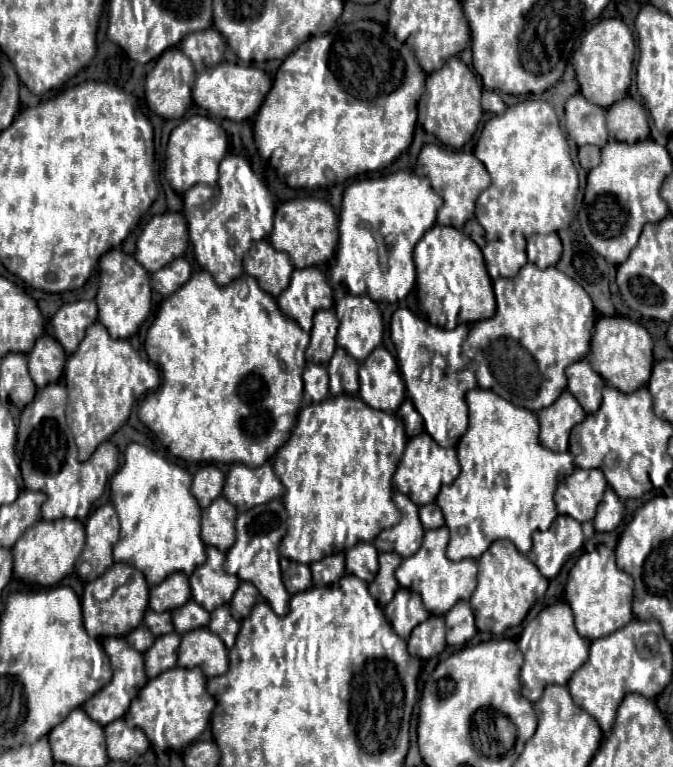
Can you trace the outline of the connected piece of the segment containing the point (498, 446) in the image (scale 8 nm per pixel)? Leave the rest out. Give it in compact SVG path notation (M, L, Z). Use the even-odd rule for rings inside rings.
M476 387L466 393L466 405L470 411L470 423L468 431L462 435L456 447L462 473L452 485L442 487L436 497L436 503L444 511L444 519L450 529L446 555L452 561L460 561L466 557L478 559L496 539L510 539L520 553L528 553L532 549L532 533L546 531L558 515L554 505L554 491L558 481L574 471L574 459L568 451L554 453L542 447L538 443L536 413L512 405L494 391Z

